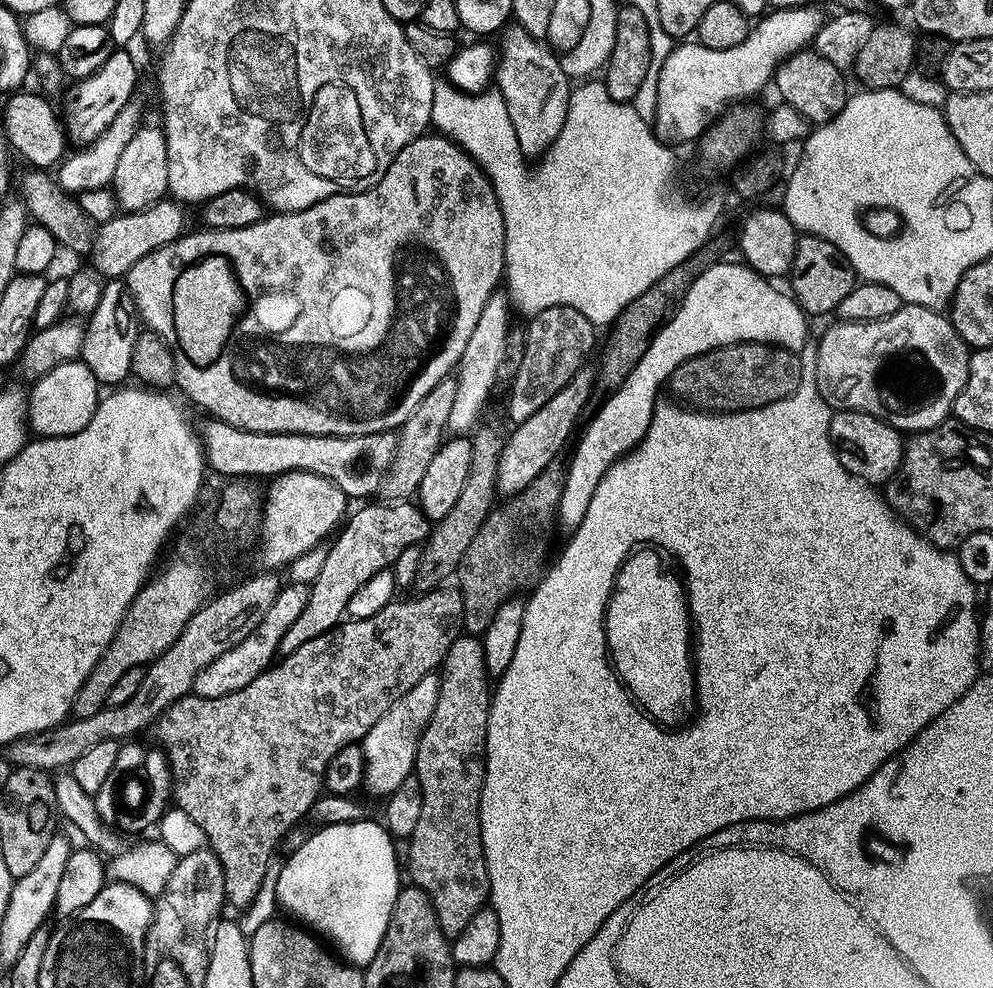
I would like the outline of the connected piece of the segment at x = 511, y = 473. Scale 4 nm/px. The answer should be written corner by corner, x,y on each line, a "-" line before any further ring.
591,367
580,368
570,382
566,383
556,394
550,396
540,409
525,420
515,425
512,437
504,440
504,448
500,451
498,474
496,475
496,490
501,497
511,498
529,488
534,478
542,475
553,463
552,460
564,448
568,439
573,439
577,431
576,419
584,408
584,403
594,396
593,385
596,382
596,373

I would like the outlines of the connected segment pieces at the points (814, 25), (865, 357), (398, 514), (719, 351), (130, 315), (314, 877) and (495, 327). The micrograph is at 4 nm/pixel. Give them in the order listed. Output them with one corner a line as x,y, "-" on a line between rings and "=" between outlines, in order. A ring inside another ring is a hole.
815,6
807,8
781,8
772,10
759,21
760,24
749,31
748,37
738,46
730,46
730,50
710,50
699,42
680,42
673,47
672,53
664,60
664,65
658,78
658,102
656,103
656,118
654,131
656,137
669,146
688,144
699,141
700,137
724,115
725,111
737,102
748,102
751,96
756,96
764,87
769,87
775,77
776,68
795,52
807,49
813,43
818,30
824,24
825,13
819,12
=
904,304
890,318
882,318
865,324
836,322
833,328
825,330
824,337
820,340
820,345
814,349
814,355
816,358
816,385
822,394
822,398
828,403
829,408
833,410
845,408
845,413
870,416
877,421
883,422
889,429
901,428
902,431
908,432
907,434
915,434
924,432
927,428
943,424
952,416
954,398
958,398
962,386
966,386
970,348
969,345
965,344
964,339
956,333
956,328
951,319
943,311
934,308
923,308
917,304
=
368,502
365,508
353,511
335,533
331,541
326,562
314,578
308,590
306,606
302,614
290,625
290,630
282,634
279,655
281,657
294,654
298,646
310,642
310,638
318,638
329,632
345,619
350,598
374,574
391,569
402,550
412,545
423,545
428,539
430,521
419,507
412,502
=
741,342
704,352
676,367
667,387
675,399
703,411
741,412
788,397
801,382
803,359
779,346
=
120,278
109,279
102,290
102,298
98,298
98,306
87,317
79,359
92,371
101,385
123,385
127,381
124,379
132,376
134,342
141,331
142,321
136,315
136,303
128,293
127,283
=
352,820
349,824
332,824
329,828
314,833
297,850
285,862
284,869
276,880
276,892
280,895
281,902
288,907
287,915
297,916
292,918
315,930
321,937
329,936
336,943
335,951
353,966
367,966
374,954
378,954
378,946
386,934
394,902
402,887
402,868
401,865
400,868
396,865
396,848
392,844
396,845
394,837
383,823
=
493,292
491,298
483,307
482,314
477,316
475,328
467,340
463,354
458,361
458,384
454,386
454,402
452,408
464,408
466,412
483,413
485,402
493,388
497,385
498,360
501,360
507,330
510,327
508,321
510,313
510,301
505,293

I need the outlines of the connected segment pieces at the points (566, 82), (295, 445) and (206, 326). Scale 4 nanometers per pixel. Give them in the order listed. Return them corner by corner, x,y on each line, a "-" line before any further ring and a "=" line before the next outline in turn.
520,25
507,27
501,38
494,82
495,85
498,84
497,91
506,102
507,114
514,126
519,148
525,157
536,158
546,152
568,122
572,82
562,70
559,57
553,55
543,45
543,41
530,35
=
205,419
204,429
199,429
198,435
200,443
204,449
204,459
207,467
212,468
218,475
223,478
256,478
252,476
268,476
267,478
275,478
277,476
285,476
288,472
309,472
310,474
318,474
322,478
326,478
330,482
334,482
334,486
338,486
338,490
342,490
345,496
355,498
355,496
368,496
364,498
372,498
380,491
380,483
382,478
388,473
388,467
391,466
392,456
395,454
397,433
375,432
374,434
362,434
361,436
319,436
318,434
258,434
252,430
238,430
238,426
230,426
221,420
=
202,252
188,260
172,282
176,328
186,354
200,364
215,359
221,346
242,324
242,280
238,264
224,252

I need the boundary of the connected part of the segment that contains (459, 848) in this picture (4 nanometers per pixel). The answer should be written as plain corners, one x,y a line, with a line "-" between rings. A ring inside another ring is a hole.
459,636
450,650
446,650
446,658
440,664
438,675
438,702
434,706
434,714
430,714
430,722
424,727
424,733
416,742
414,775
421,784
422,812
406,844
406,872
412,875
411,883
430,898
441,932
455,938
462,934
470,918
490,900
488,863
480,837
480,799
486,778
486,726
490,703
490,677
486,670
483,643
474,636

